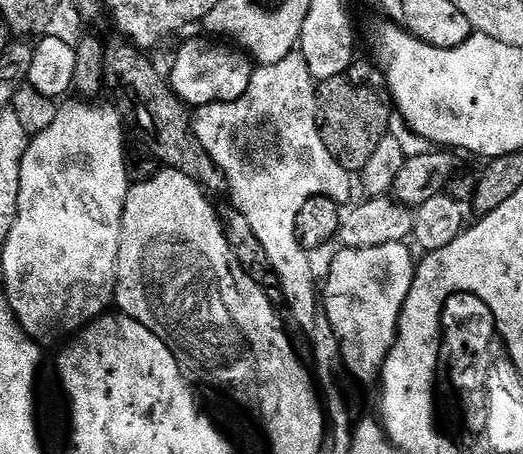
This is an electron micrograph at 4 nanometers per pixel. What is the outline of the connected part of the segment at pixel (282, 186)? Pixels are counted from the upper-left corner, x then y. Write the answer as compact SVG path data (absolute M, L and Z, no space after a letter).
M296 51L289 54L285 59L281 59L281 63L276 65L264 65L256 68L251 75L249 83L249 91L245 91L245 95L241 95L241 99L236 101L226 101L225 103L213 103L212 105L201 105L194 110L191 126L197 135L197 139L201 143L201 147L205 147L205 151L209 151L209 155L217 163L217 167L221 167L221 171L227 177L227 187L229 197L232 197L234 208L238 209L241 215L245 215L245 219L249 219L249 227L253 227L253 235L257 235L257 239L261 239L261 247L265 247L265 255L269 255L269 263L273 263L273 267L279 276L279 284L283 286L283 295L285 305L291 308L291 313L295 316L295 321L305 331L311 331L314 324L317 323L317 317L321 312L320 304L317 302L317 285L315 289L315 273L311 270L311 257L306 248L300 245L297 235L295 234L295 224L297 223L297 211L301 211L301 207L305 207L305 203L309 203L311 197L323 197L323 189L347 189L347 184L353 181L352 174L341 165L329 153L325 147L324 140L321 139L321 132L318 131L317 119L315 118L315 93L317 82L315 78L307 81L308 75L311 74L309 67L303 69L305 59L299 61L302 53Z

